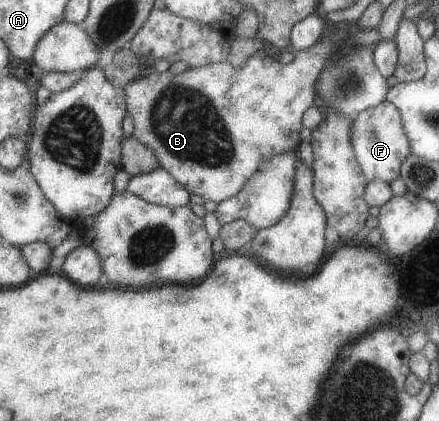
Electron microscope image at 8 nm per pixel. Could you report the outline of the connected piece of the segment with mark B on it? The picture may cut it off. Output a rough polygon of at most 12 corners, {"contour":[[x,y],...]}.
{"contour":[[353,23],[123,87],[131,135],[220,203],[296,152]]}

